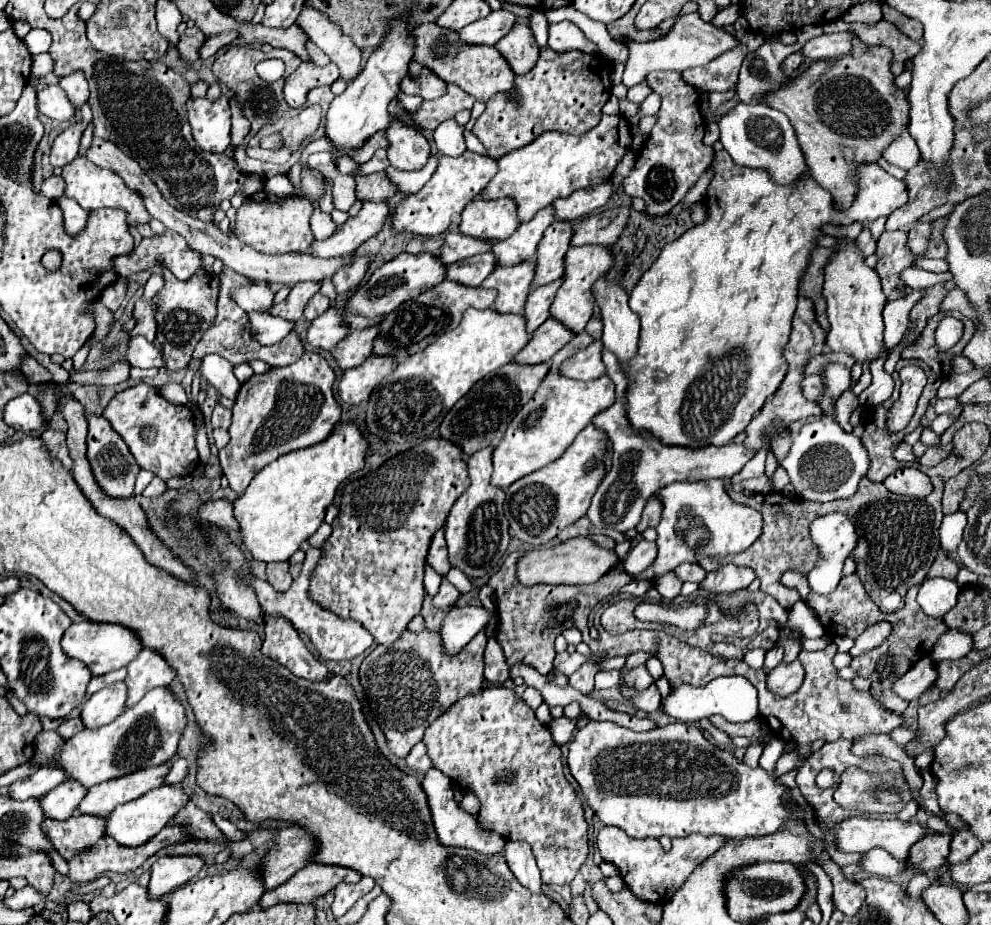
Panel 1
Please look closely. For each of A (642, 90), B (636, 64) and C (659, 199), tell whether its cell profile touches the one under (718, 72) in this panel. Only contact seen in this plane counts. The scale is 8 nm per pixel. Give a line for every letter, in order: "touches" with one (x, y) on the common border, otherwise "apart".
A: apart
B: touches (712, 59)
C: touches (687, 82)

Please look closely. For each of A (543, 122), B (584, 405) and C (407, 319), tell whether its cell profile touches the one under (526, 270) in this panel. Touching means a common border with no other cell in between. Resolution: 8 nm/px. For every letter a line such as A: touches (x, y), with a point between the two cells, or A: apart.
A: apart
B: apart
C: touches (494, 290)

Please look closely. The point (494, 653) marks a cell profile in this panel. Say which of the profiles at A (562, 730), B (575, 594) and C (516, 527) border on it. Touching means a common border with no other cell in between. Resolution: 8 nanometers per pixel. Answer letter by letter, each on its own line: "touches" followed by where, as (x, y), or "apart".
A: apart
B: touches (502, 650)
C: apart

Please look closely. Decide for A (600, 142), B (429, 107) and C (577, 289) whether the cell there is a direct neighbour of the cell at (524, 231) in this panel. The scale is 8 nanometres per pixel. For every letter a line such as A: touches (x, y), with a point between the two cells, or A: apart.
A: touches (536, 213)
B: apart
C: apart

